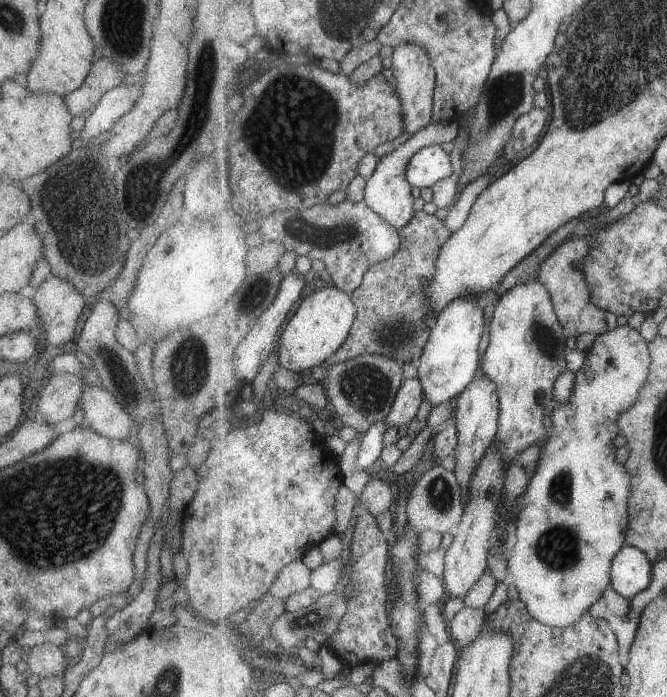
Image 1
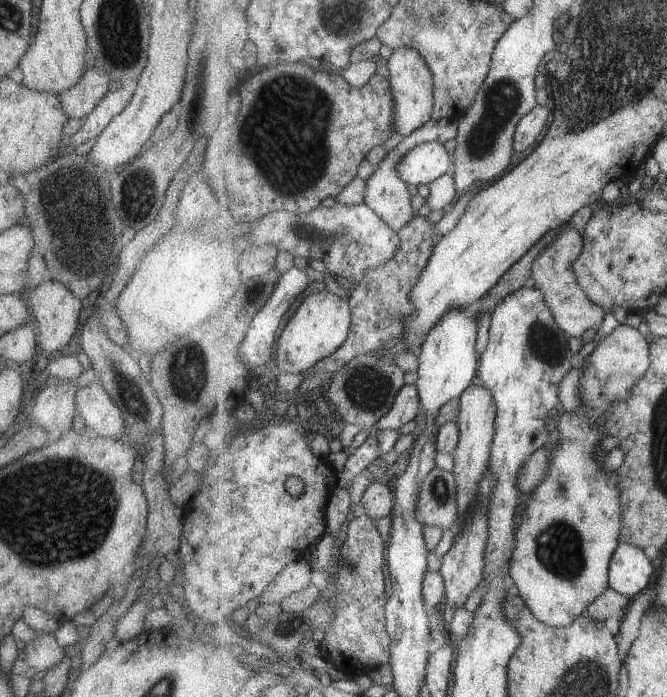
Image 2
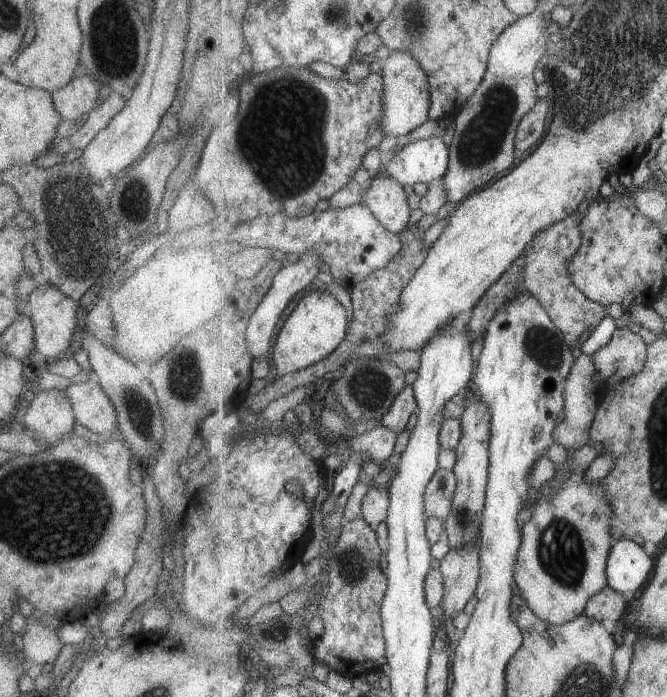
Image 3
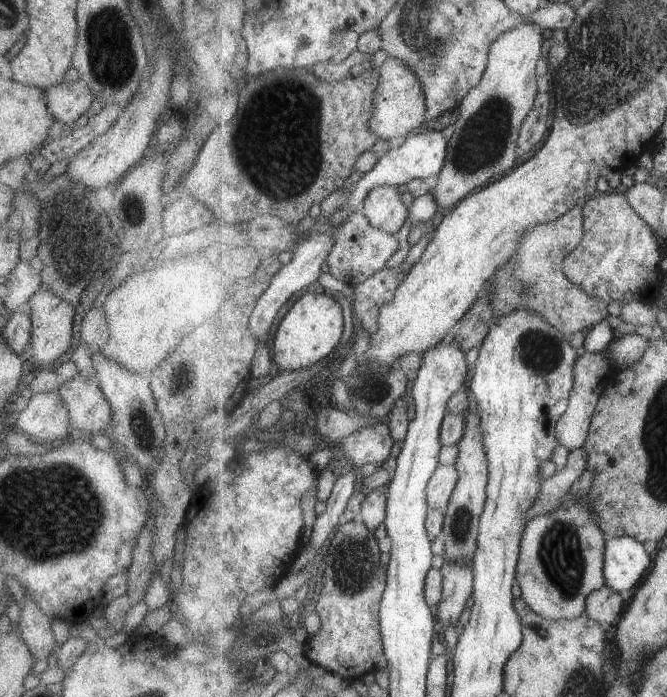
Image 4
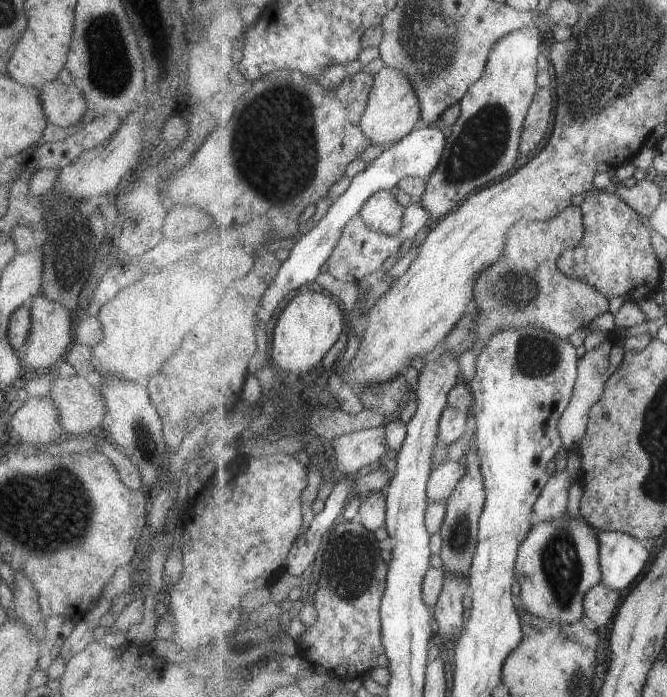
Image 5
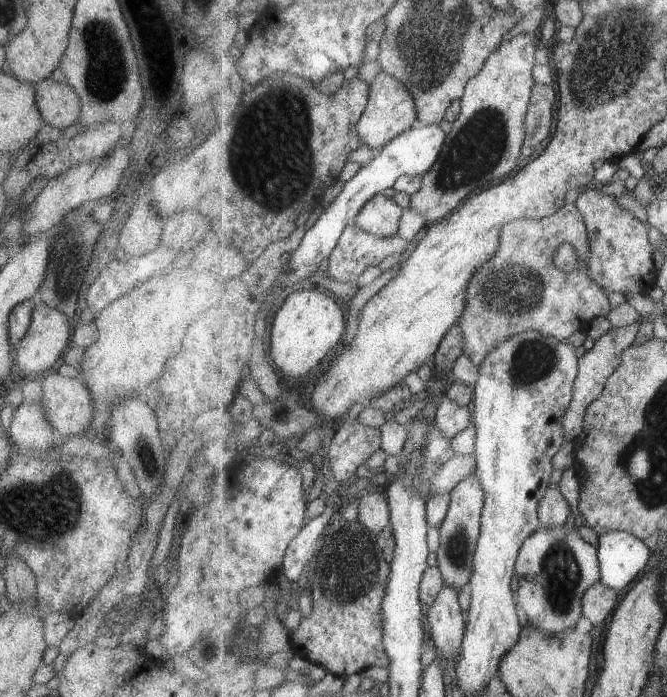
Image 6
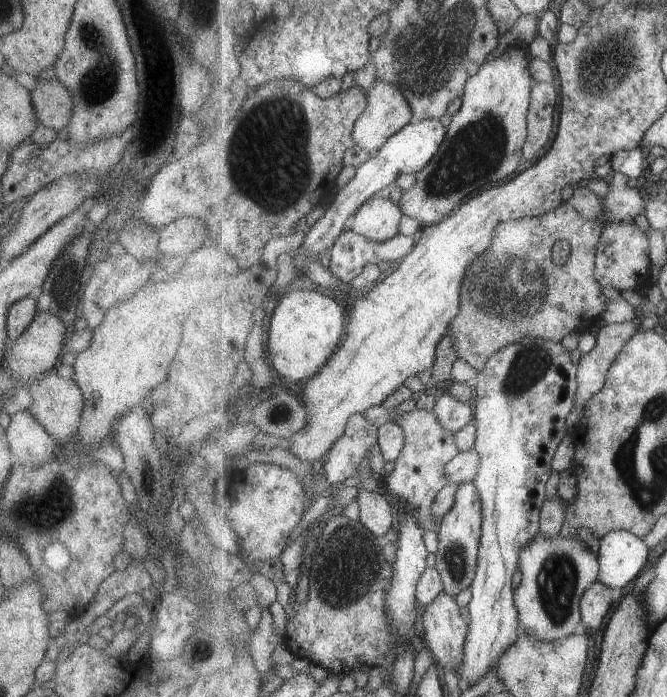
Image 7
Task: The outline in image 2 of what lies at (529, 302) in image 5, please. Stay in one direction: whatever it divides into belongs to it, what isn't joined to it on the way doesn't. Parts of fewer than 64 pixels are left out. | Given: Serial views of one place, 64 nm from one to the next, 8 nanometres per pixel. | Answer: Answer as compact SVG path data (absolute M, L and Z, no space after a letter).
M573 226L566 229L543 251L533 263L533 280L530 284L545 293L546 301L556 318L557 324L571 337L583 336L589 328L599 330L603 326L607 311L594 303L582 286L577 285L577 276L573 272L573 262L584 252L585 241L581 232Z

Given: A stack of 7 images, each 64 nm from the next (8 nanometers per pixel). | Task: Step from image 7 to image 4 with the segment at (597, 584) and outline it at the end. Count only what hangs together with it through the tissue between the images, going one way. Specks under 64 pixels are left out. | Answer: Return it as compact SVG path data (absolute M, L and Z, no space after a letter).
M607 586L596 589L586 601L586 614L599 624L611 625L622 616L628 602L628 595Z

